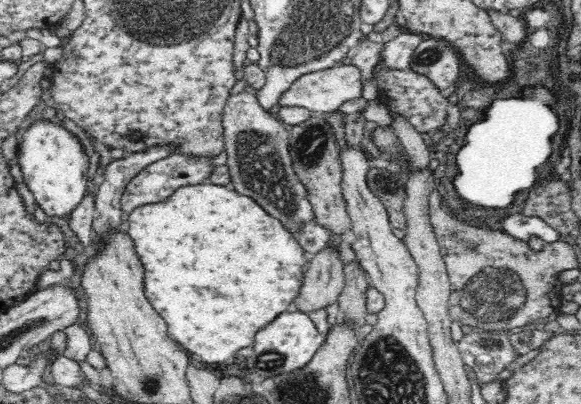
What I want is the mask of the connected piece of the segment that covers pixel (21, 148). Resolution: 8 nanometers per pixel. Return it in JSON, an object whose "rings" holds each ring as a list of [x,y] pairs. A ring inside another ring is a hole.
{"rings":[[[33,124],[18,144],[17,154],[23,181],[45,215],[65,219],[88,195],[88,158],[76,137],[59,124]]]}

